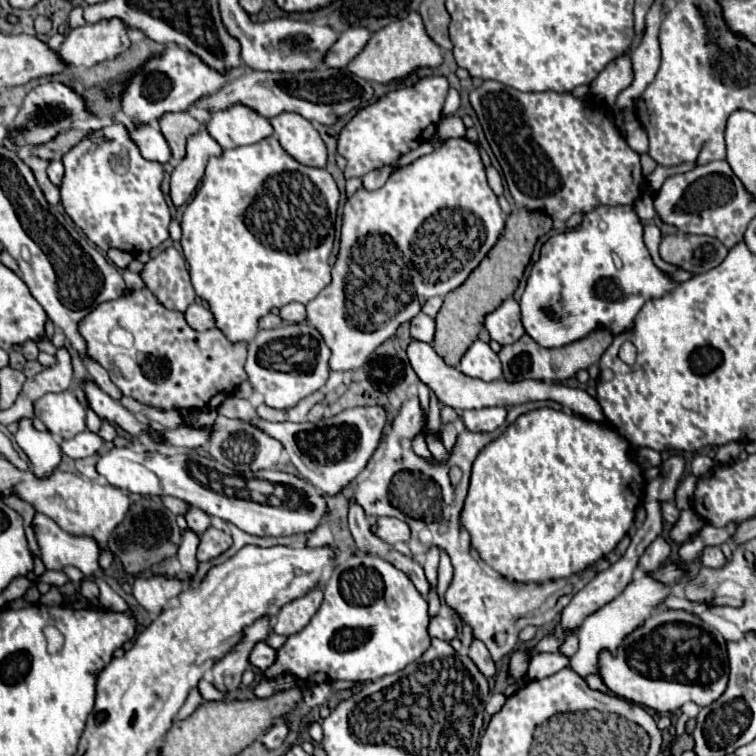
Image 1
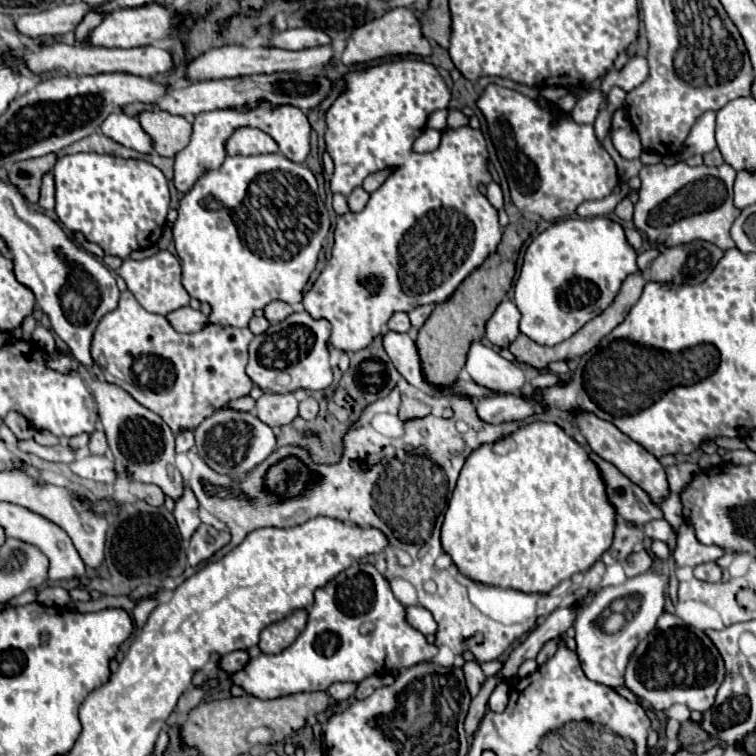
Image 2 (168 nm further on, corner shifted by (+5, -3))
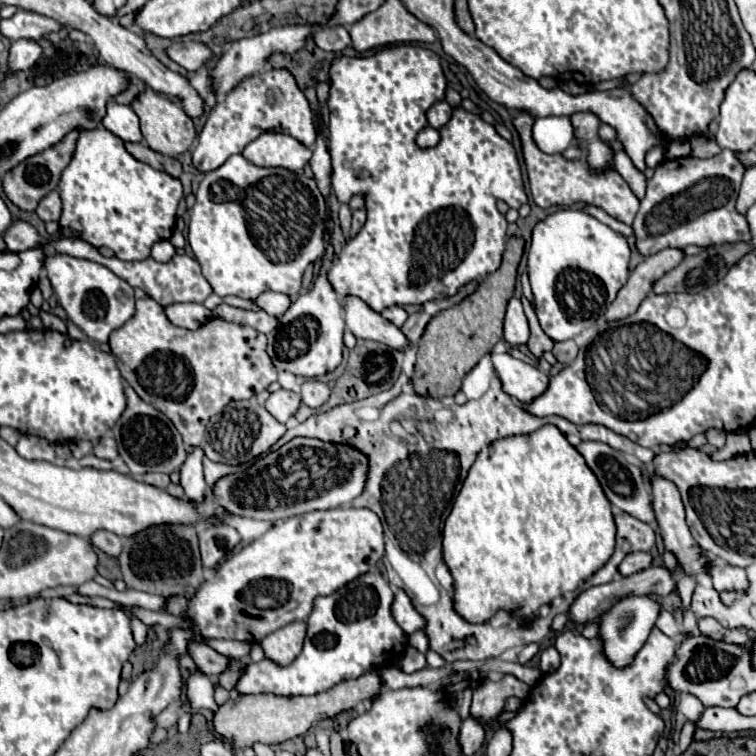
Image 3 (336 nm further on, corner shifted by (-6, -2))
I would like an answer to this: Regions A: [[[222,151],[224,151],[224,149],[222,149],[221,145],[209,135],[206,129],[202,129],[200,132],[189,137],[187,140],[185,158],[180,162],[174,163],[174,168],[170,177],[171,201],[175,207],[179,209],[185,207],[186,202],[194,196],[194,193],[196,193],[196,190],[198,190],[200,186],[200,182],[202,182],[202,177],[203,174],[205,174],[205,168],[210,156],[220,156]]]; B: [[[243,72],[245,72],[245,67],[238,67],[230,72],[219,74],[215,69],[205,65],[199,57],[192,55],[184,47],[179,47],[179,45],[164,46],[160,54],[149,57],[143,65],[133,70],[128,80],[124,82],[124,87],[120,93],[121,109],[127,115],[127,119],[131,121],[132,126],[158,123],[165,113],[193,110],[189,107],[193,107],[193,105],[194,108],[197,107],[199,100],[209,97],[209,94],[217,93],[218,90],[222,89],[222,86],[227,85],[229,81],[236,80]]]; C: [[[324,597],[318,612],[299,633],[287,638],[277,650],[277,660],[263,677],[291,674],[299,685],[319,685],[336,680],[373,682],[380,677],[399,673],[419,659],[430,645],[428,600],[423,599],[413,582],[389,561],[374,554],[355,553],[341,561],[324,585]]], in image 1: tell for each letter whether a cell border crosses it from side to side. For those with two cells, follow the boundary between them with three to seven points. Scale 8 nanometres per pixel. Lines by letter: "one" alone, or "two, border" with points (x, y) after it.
A: one
B: one
C: one

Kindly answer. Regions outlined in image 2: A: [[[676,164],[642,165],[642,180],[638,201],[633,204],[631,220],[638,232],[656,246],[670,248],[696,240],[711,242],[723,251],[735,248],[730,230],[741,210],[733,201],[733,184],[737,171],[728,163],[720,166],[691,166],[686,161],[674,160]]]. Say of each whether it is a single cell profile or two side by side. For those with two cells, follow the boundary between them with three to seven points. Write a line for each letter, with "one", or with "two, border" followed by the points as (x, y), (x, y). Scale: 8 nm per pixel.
A: one

